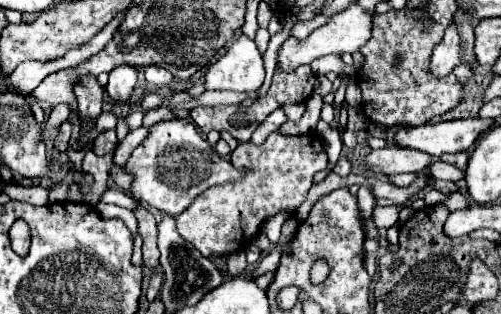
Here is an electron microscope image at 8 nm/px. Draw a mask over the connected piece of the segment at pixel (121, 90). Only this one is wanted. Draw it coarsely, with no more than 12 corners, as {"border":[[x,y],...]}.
{"border":[[118,65],[110,71],[106,91],[114,103],[132,95],[136,67]]}

